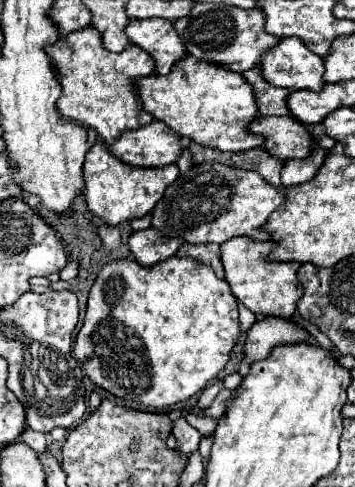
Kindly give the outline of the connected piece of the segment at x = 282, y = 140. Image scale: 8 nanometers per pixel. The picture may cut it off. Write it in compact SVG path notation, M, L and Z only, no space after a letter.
M255 117L249 131L265 137L265 149L271 155L287 159L307 159L313 151L309 129L293 117Z

